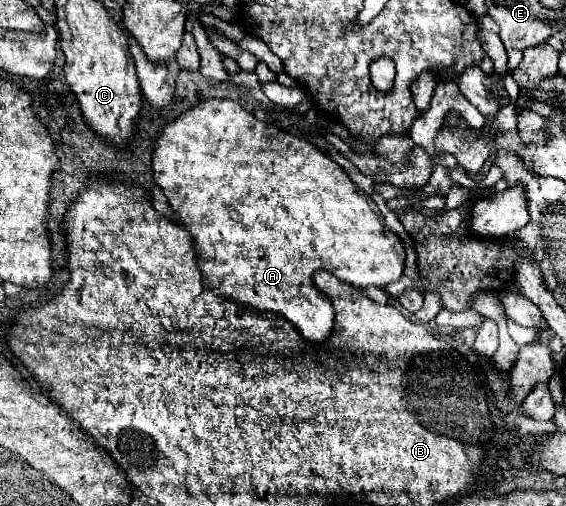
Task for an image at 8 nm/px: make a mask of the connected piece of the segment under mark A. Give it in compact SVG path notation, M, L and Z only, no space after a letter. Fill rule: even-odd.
M208 99L200 105L196 105L192 111L178 117L176 121L172 121L170 125L166 125L166 129L162 131L162 135L156 141L152 169L154 169L154 181L160 185L170 207L178 213L180 221L184 223L184 227L188 229L188 233L192 235L192 239L196 243L196 253L198 253L202 275L204 275L204 283L210 289L216 289L216 293L220 293L228 299L236 299L236 303L250 305L258 311L274 311L278 315L282 315L284 319L292 321L292 325L298 329L298 333L310 343L318 343L318 345L326 343L328 337L332 335L332 327L334 327L334 307L332 307L328 295L322 293L312 281L312 275L316 271L332 271L332 275L336 275L340 281L350 283L360 289L364 289L368 285L386 287L386 285L398 281L404 273L404 261L406 261L404 243L384 223L384 217L378 211L378 205L372 201L372 197L368 193L364 193L362 189L358 189L358 185L348 177L348 173L336 161L332 161L322 149L318 149L316 145L312 145L306 139L294 137L294 135L278 129L276 125L270 125L266 121L258 121L252 113L244 111L236 101Z

